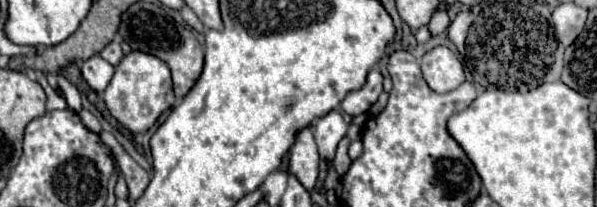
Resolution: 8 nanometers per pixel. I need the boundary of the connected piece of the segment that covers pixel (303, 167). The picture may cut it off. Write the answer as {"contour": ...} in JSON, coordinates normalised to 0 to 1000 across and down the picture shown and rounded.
{"contour":[[[521,614],[501,633],[494,700],[487,710],[484,836],[494,836],[494,855],[501,855],[501,884],[514,923],[528,913],[528,884],[534,855],[534,739],[531,739],[531,710],[524,681]]]}

